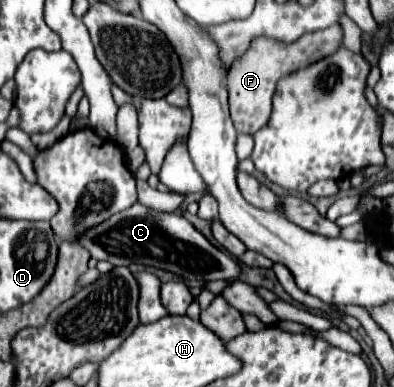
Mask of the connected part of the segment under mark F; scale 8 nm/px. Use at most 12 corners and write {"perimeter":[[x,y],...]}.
{"perimeter":[[342,28],[254,40],[228,74],[234,128],[270,120],[278,80],[334,54]]}

